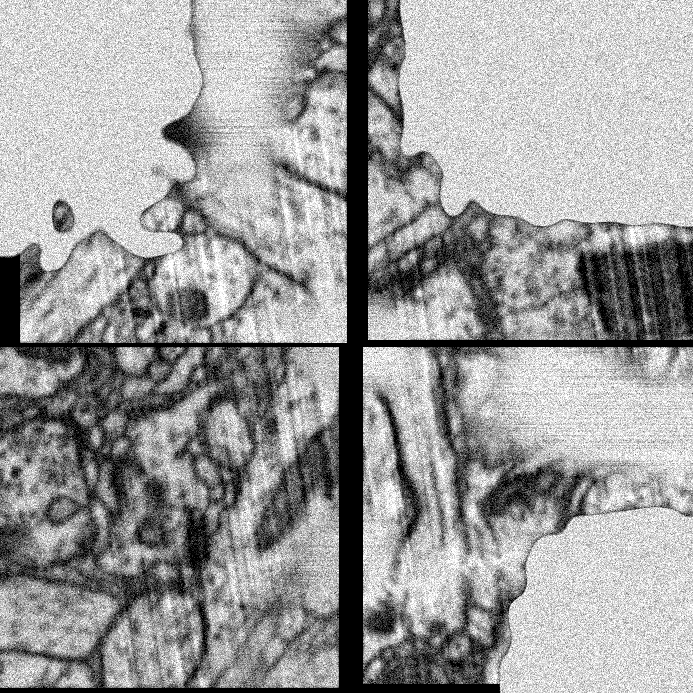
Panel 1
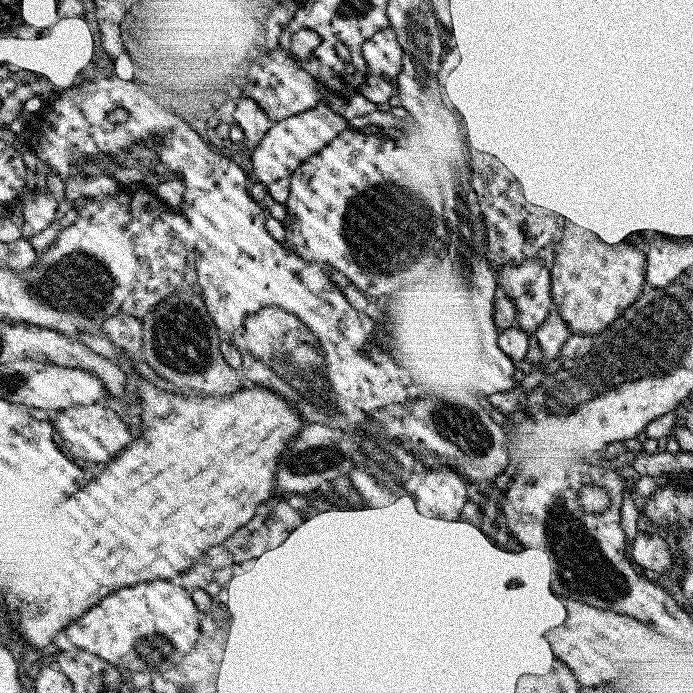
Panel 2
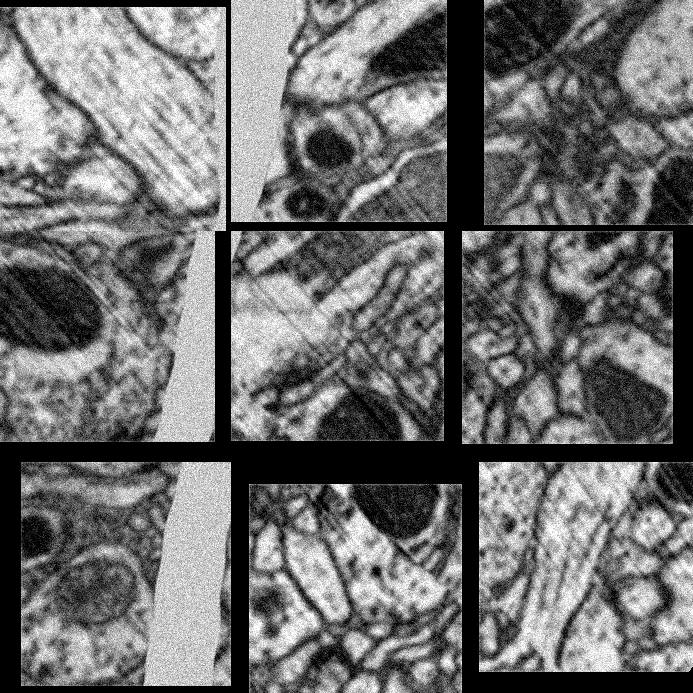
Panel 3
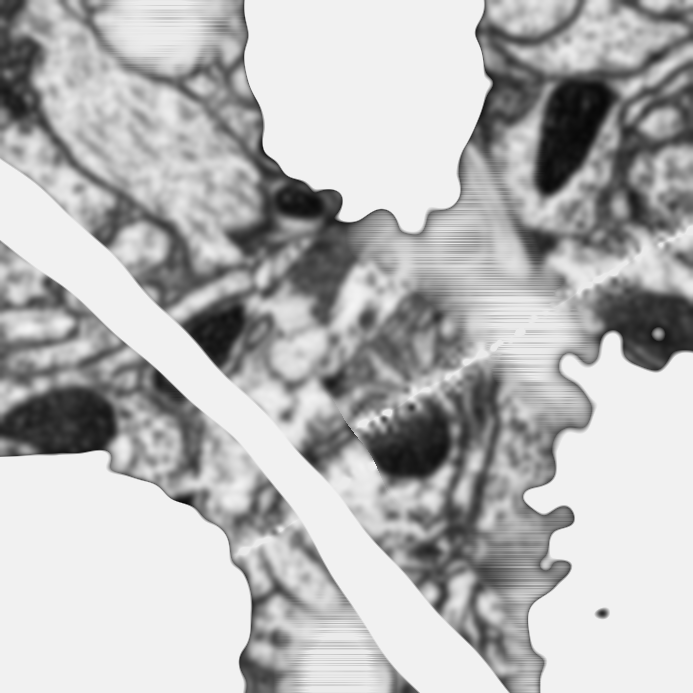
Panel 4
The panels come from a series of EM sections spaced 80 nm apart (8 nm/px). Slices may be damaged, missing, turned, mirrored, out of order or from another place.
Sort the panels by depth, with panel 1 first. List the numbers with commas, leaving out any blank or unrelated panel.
1, 3, 4, 2

